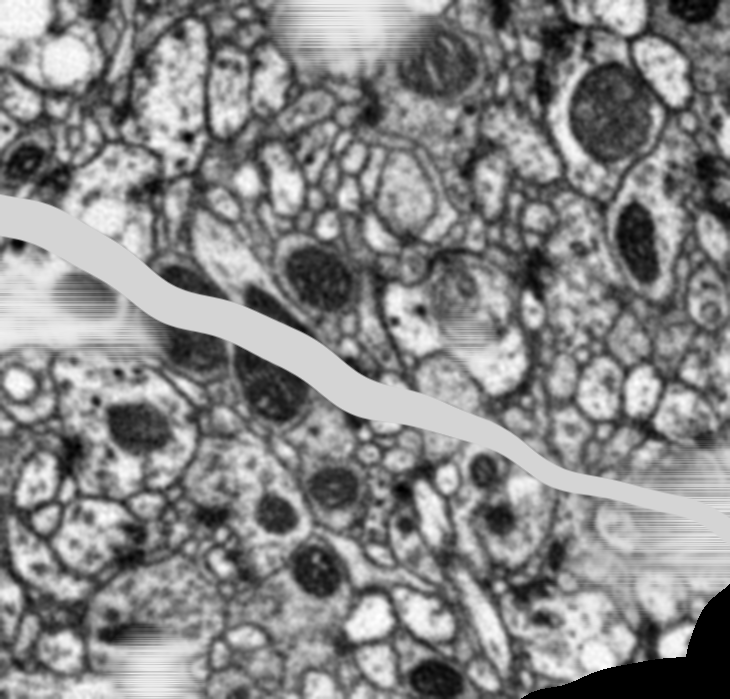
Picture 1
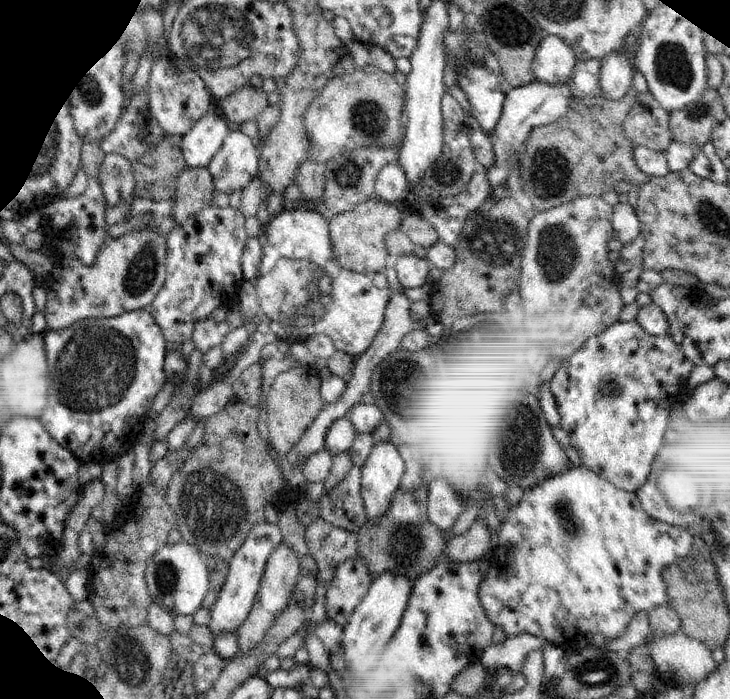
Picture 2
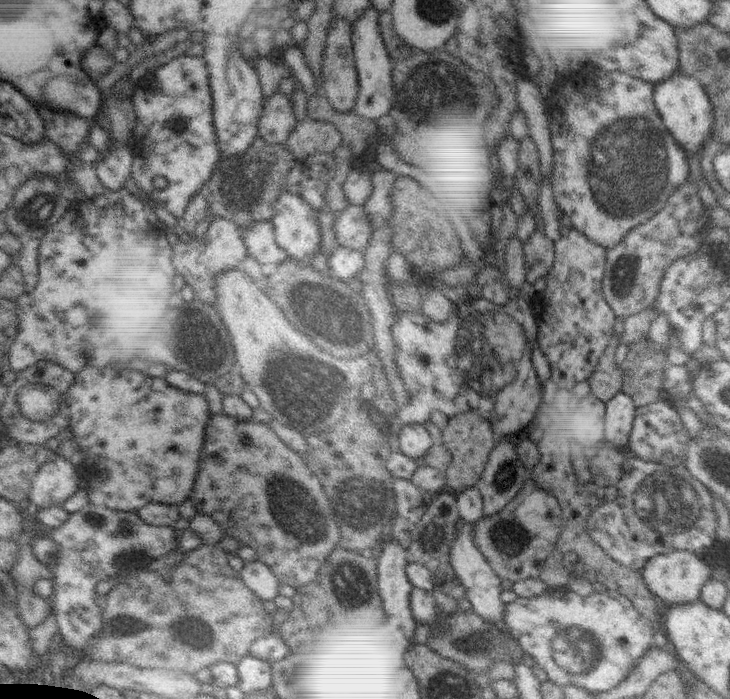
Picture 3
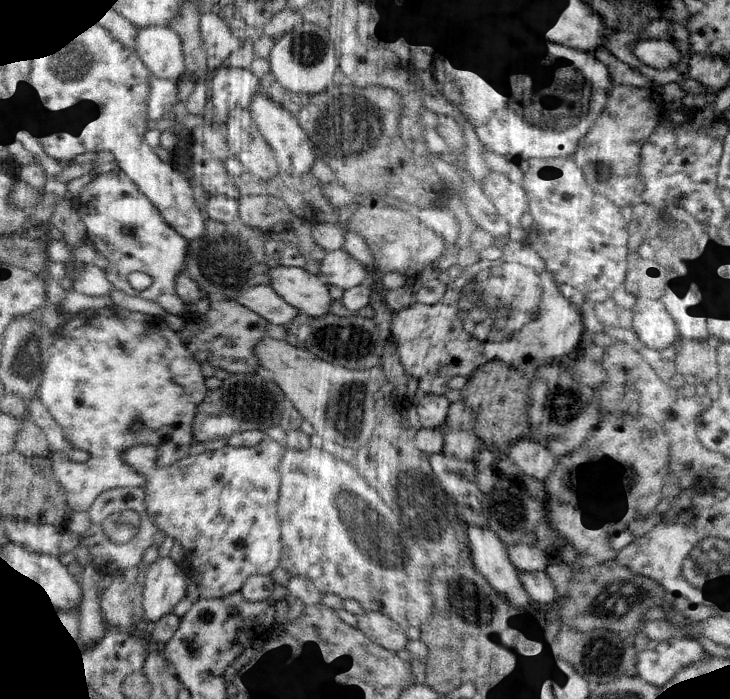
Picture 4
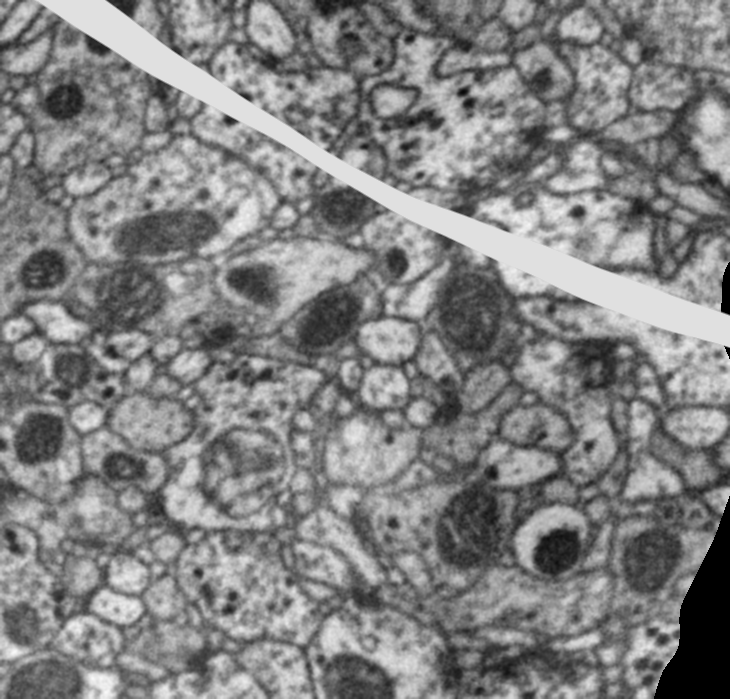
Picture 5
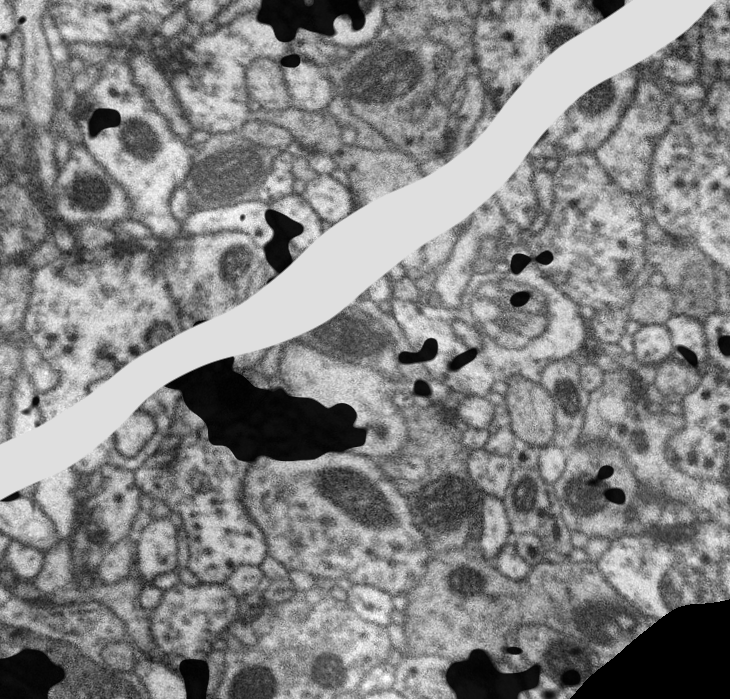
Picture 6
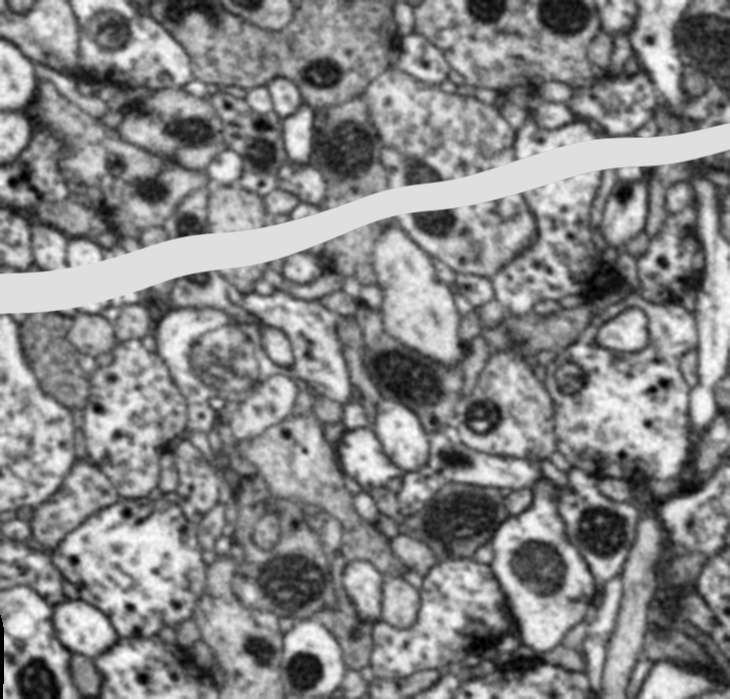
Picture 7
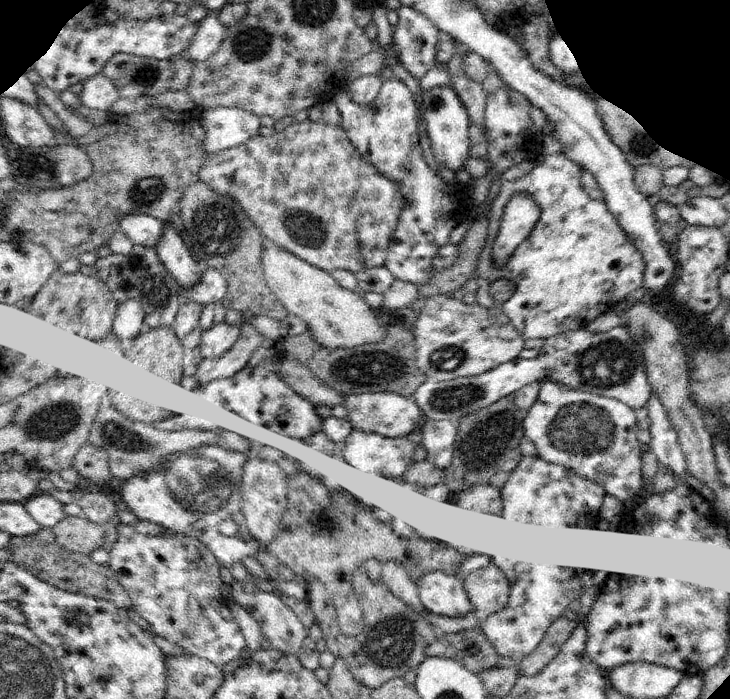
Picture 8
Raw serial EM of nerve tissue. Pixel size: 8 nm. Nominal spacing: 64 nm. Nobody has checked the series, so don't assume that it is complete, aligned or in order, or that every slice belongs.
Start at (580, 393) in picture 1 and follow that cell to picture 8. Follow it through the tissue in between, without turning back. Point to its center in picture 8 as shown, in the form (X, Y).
(46, 510)

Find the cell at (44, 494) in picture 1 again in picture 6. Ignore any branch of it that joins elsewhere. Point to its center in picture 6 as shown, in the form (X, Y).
(157, 543)

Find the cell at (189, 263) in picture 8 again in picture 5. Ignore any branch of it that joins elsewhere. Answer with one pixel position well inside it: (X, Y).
(52, 322)

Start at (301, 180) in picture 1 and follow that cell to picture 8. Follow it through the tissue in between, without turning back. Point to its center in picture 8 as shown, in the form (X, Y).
(387, 413)

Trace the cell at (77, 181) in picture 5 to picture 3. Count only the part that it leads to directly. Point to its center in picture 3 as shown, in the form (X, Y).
(257, 577)

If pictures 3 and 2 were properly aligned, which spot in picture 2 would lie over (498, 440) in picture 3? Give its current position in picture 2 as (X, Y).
(328, 220)

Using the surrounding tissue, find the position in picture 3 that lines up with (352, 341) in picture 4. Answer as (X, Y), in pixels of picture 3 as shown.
(332, 316)

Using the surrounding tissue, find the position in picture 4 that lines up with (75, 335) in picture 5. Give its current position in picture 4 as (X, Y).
(483, 528)

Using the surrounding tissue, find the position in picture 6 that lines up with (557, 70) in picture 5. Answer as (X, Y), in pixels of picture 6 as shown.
(7, 282)

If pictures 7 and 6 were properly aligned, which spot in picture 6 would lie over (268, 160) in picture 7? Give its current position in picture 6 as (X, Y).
(516, 484)

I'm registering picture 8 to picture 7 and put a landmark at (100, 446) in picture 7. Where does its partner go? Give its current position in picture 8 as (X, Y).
(167, 624)

